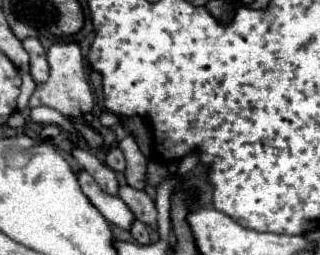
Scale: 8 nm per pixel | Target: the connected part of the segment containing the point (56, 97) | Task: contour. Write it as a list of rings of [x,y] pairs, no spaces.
[[[74,42],[68,44],[52,44],[48,50],[48,61],[46,51],[46,62],[50,64],[50,78],[44,84],[38,84],[32,98],[30,98],[30,108],[34,106],[50,106],[70,118],[82,118],[90,114],[94,108],[94,94],[90,90],[90,84],[84,74],[84,62],[82,62],[82,52],[80,46]]]

